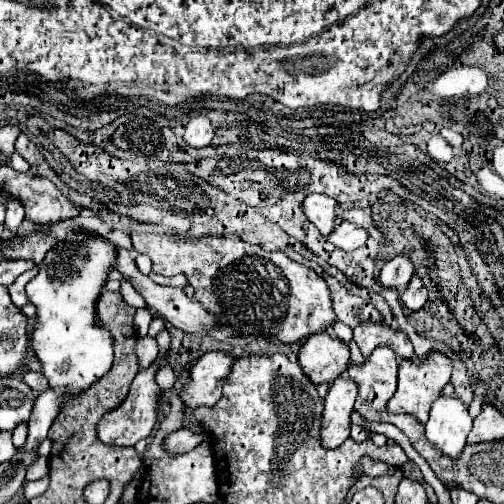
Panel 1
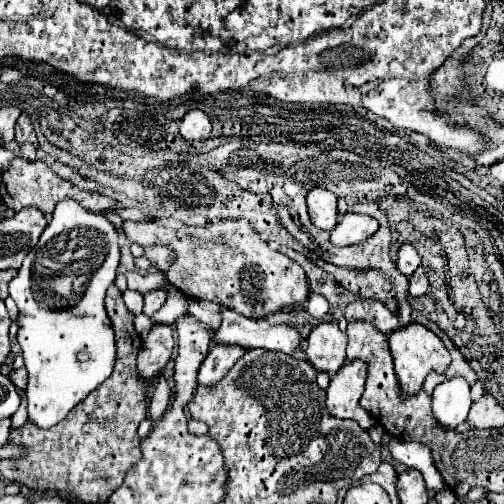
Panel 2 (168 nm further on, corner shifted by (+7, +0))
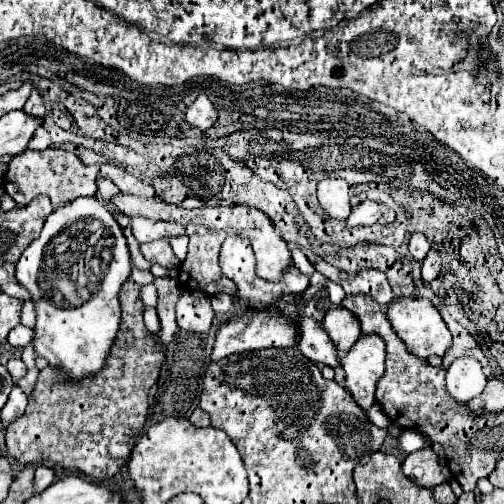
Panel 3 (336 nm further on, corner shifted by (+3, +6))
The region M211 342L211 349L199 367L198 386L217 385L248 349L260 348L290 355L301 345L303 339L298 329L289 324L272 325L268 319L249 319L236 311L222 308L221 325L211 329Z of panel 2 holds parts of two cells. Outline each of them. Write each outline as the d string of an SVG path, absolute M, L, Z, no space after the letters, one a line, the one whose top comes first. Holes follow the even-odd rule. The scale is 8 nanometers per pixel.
M222 308L221 325L211 329L212 345L231 345L244 349L267 349L290 355L303 339L289 324L272 325L268 319L249 319L231 309Z
M212 345L197 374L198 386L217 385L247 351L243 347Z

